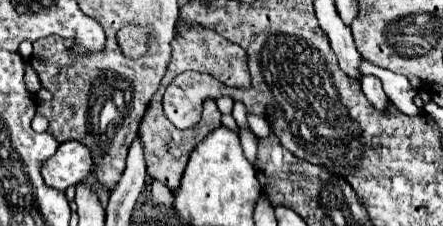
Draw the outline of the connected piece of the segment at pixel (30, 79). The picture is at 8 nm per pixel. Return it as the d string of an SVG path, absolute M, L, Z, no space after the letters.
M31 66L25 70L24 81L30 93L35 94L41 89L39 78Z

